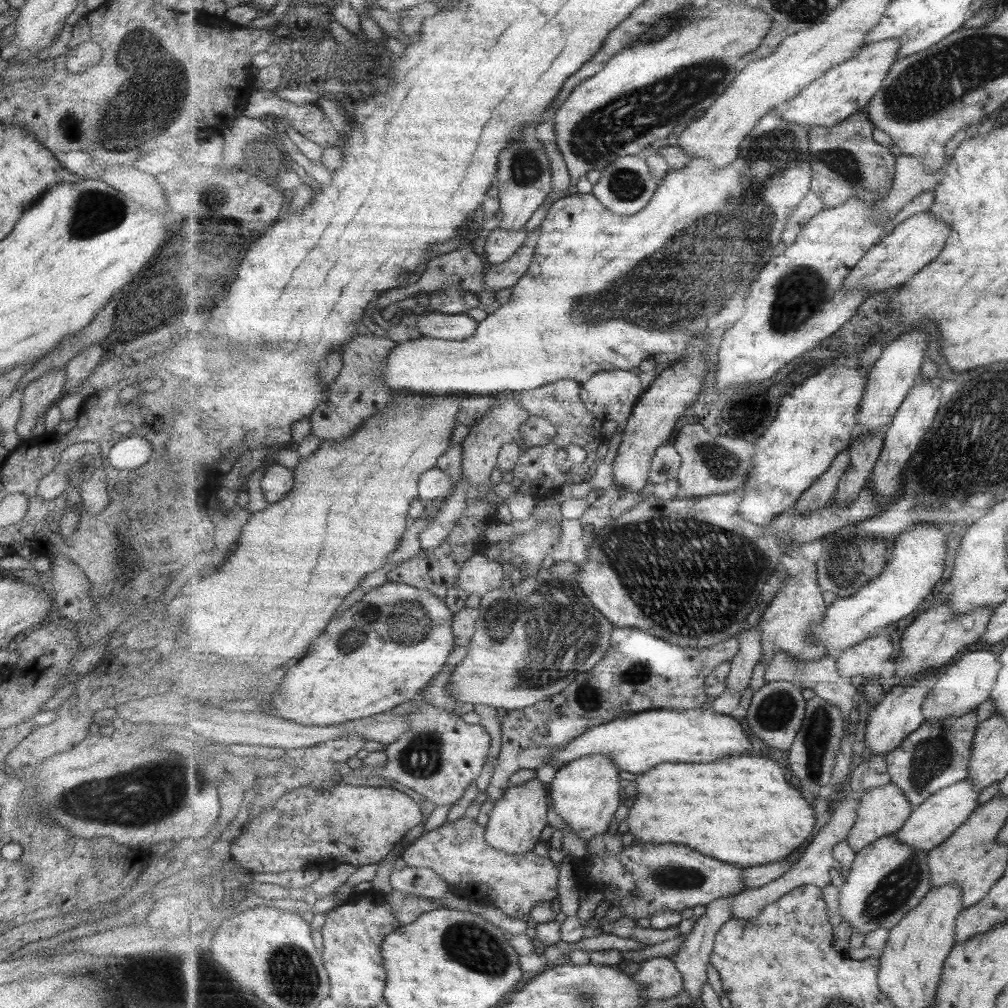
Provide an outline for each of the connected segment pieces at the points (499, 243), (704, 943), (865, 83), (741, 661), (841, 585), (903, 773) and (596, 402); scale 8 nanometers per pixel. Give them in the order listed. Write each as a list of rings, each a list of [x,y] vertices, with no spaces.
[[[525,226],[514,231],[510,231],[505,227],[495,228],[484,239],[488,262],[491,266],[496,266],[509,261],[511,256],[518,252],[518,248],[525,242],[527,237],[528,232],[525,230]]]
[[[738,894],[731,895],[730,897],[714,900],[705,906],[706,911],[704,916],[696,920],[689,934],[683,936],[685,944],[681,944],[681,948],[679,948],[675,954],[668,957],[669,960],[675,962],[679,972],[682,972],[685,979],[685,990],[687,990],[693,998],[702,998],[703,996],[703,986],[709,981],[708,967],[711,966],[711,956],[714,952],[717,935],[719,935],[719,931],[721,931],[723,925],[731,921],[731,907],[737,897]]]
[[[883,40],[869,43],[855,58],[838,64],[811,83],[800,96],[791,100],[781,116],[792,123],[808,127],[834,127],[856,112],[867,111],[871,100],[884,87],[891,68],[899,59],[901,40]]]
[[[757,625],[743,629],[738,636],[740,651],[731,661],[731,669],[727,676],[727,686],[730,691],[741,691],[749,688],[751,676],[756,674],[755,666],[764,658],[763,629]]]
[[[829,534],[821,538],[821,545],[822,553],[817,561],[819,586],[823,591],[830,591],[841,598],[855,596],[869,582],[873,582],[884,571],[889,559],[887,542],[871,534],[846,534],[841,538]]]
[[[978,708],[960,717],[926,721],[901,746],[885,754],[887,771],[892,782],[906,792],[915,808],[942,788],[967,780],[979,725]]]
[[[625,369],[597,372],[582,385],[586,407],[599,419],[627,424],[640,396],[646,389],[637,374]]]

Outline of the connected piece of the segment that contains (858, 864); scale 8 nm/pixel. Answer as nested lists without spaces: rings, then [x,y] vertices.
[[[897,833],[882,836],[855,854],[849,874],[840,888],[839,914],[842,916],[841,922],[849,924],[853,933],[860,933],[863,936],[878,928],[891,930],[902,923],[907,912],[921,904],[931,889],[932,872],[929,852],[903,844]]]

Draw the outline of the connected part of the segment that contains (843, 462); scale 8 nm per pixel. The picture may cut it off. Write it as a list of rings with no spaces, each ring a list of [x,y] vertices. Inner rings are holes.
[[[848,451],[841,452],[834,464],[823,474],[818,483],[806,490],[797,500],[795,510],[809,514],[817,512],[834,502],[834,498],[839,489],[839,484],[843,477],[846,476],[851,465],[851,454]]]

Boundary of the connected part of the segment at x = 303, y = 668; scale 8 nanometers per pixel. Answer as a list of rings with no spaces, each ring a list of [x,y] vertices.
[[[393,582],[373,589],[332,619],[323,636],[311,646],[309,654],[289,670],[279,690],[283,696],[273,699],[275,711],[267,714],[276,714],[305,726],[331,727],[385,713],[415,699],[435,674],[441,672],[456,645],[454,615],[445,600],[426,589]]]

